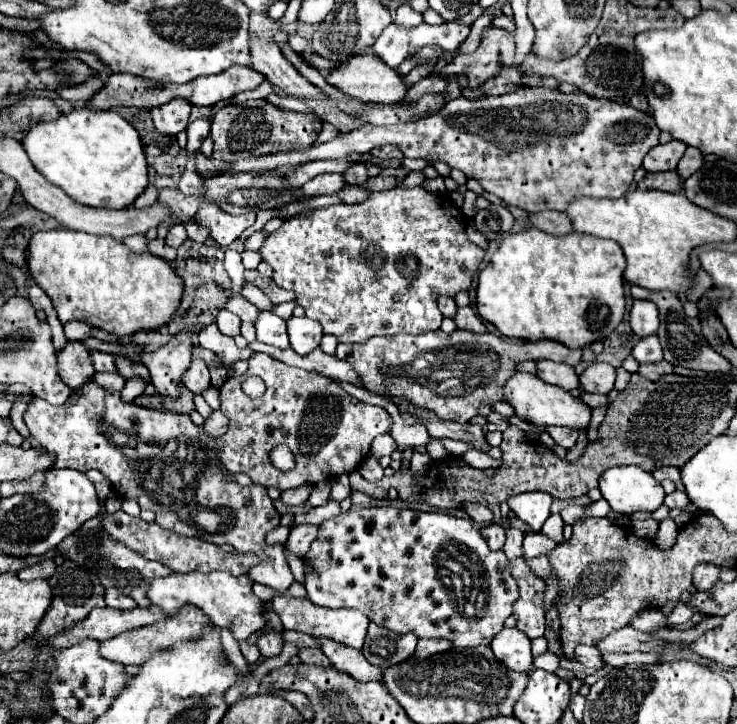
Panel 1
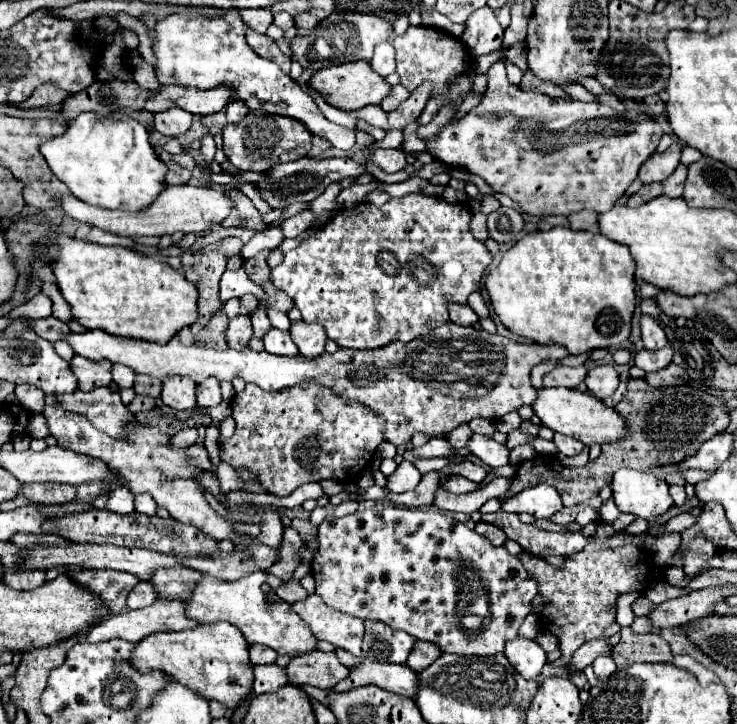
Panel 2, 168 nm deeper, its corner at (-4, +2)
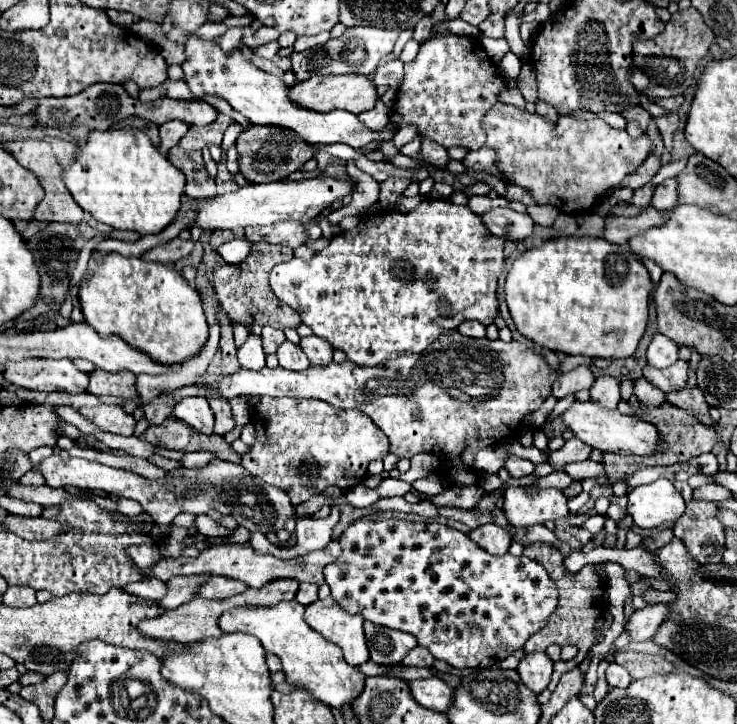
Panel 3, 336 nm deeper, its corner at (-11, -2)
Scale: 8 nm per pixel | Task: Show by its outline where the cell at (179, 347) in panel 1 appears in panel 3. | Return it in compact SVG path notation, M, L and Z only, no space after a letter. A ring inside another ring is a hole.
M185 397L175 405L173 415L201 433L213 431L213 413L205 397Z

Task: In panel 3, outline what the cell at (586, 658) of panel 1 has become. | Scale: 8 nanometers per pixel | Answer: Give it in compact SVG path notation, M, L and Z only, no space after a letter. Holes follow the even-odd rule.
M609 663L607 667L607 683L611 687L627 687L631 683L631 677L627 673L627 669L623 669L617 663Z

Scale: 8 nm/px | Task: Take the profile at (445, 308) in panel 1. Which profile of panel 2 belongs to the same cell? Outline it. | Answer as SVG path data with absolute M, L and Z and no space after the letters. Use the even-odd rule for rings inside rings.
M450 305L450 321L462 327L472 327L478 321L478 315L468 305Z

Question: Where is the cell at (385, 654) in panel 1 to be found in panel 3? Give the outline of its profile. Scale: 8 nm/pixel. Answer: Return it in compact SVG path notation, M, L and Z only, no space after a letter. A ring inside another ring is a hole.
M365 621L365 633L367 633L371 661L379 665L401 663L403 657L417 647L417 639L411 633L379 627L369 621Z

